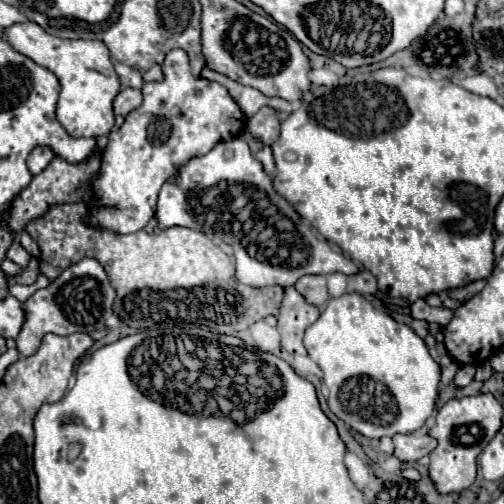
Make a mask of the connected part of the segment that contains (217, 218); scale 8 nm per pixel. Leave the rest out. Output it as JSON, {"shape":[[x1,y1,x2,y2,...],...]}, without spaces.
{"shape":[[242,138,216,144,206,156,190,160,174,180,168,180,160,190,160,208,156,206,156,218,160,228,186,226,204,234,208,232,208,228,218,228,216,232,222,242,228,242,234,248,236,278,246,286,280,284,282,288,286,288,294,286,296,280,306,274,356,274,360,270,350,258,334,252,328,244,324,244,324,240,320,240,308,226,302,224,302,218,292,208,292,204,288,204,288,200,276,194,272,178,264,172,262,164,250,154,250,148]]}

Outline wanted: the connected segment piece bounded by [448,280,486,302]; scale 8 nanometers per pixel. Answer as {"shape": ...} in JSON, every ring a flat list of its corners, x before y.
{"shape":[[478,280,478,282,472,282,472,284,464,286,464,288,456,288,456,290,450,290,448,294,450,294,452,298,456,298,456,300,464,302,464,300,470,300,470,298,472,298,476,292,480,292,480,288,484,288,484,284,486,284,486,280]]}

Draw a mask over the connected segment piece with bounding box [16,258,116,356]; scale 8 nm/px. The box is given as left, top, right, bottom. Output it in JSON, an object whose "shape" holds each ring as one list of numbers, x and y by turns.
{"shape":[[92,258,80,260,78,264,66,268,56,280,52,280,48,288,36,290,24,302,26,322,22,326,20,336,16,338,18,352,22,356,32,356,48,332,58,336,68,336,76,332,86,332,86,334,104,332,106,320,114,314,112,310,114,298,116,290,112,288,108,274,104,272,104,266]]}

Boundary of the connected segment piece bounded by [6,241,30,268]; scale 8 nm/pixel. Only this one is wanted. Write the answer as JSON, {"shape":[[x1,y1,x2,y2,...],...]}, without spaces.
{"shape":[[15,241,11,247,9,248,7,252,7,257,18,264,20,267,25,268,27,267,29,260,30,260,30,255,24,250,24,248,18,241]]}

